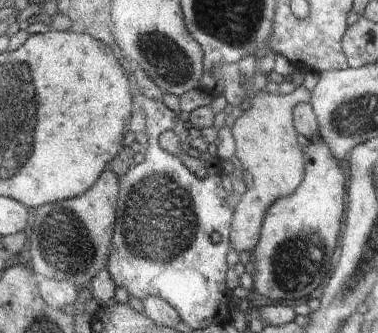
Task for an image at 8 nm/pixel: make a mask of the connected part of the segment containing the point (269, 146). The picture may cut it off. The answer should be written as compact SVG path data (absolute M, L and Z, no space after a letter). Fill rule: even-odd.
M297 86L289 95L277 94L273 88L257 91L252 100L247 101L241 109L239 117L230 125L232 136L236 145L235 155L240 159L244 171L248 171L253 177L253 187L247 188L245 193L239 196L234 213L234 225L231 234L231 245L240 254L241 251L249 251L253 254L254 249L261 239L262 225L265 211L269 211L271 205L283 196L289 196L296 191L303 181L303 161L301 161L301 149L297 143L297 132L293 129L293 107L299 102L309 102L311 92L305 87Z

